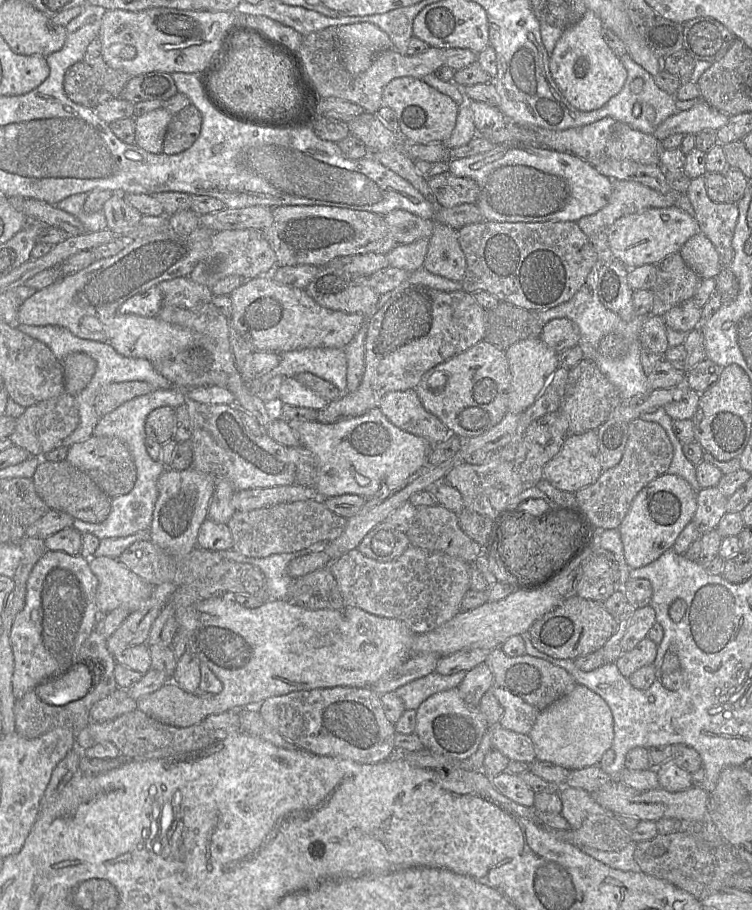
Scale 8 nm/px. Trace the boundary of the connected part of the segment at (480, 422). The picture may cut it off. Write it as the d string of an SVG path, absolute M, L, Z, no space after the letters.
M483 340L428 370L415 390L424 408L440 419L451 434L465 440L484 434L504 418L511 383L505 351Z

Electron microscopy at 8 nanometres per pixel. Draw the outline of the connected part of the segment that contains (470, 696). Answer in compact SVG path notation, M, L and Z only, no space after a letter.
M484 663L468 671L458 688L468 706L479 708L483 695L491 688L493 682L494 674Z

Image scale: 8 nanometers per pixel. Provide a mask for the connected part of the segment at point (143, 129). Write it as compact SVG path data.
M163 107L135 118L135 144L147 152L159 154L173 115Z

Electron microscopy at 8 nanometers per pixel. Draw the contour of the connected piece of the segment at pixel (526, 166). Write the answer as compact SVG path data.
M496 146L493 150L472 157L452 159L449 172L456 177L470 178L479 187L476 206L483 221L508 223L577 222L607 205L612 194L612 180L601 175L590 163L570 153L534 147Z

